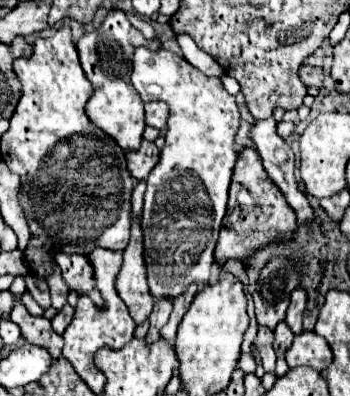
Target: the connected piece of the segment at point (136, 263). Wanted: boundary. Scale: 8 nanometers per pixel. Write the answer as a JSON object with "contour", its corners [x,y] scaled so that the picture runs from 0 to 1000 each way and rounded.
{"contour":[[[380,551],[374,561],[374,606],[351,631],[351,672],[334,692],[329,727],[346,758],[363,768],[374,803],[403,818],[437,783],[443,753],[420,722],[420,667],[409,652],[409,586],[403,551]]]}

